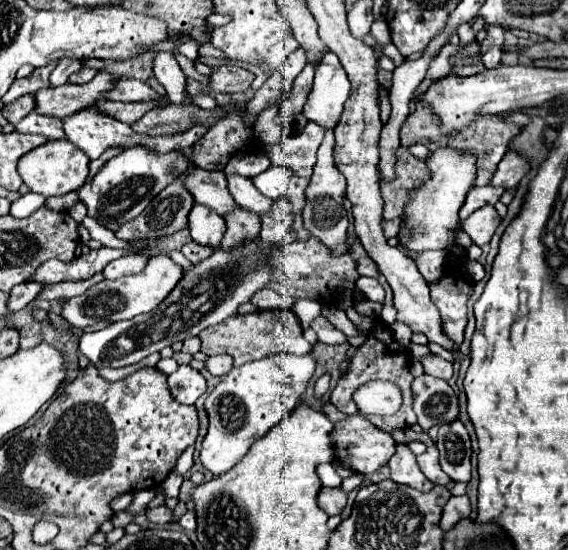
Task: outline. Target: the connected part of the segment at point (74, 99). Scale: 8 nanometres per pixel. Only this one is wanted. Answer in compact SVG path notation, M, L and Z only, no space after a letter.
M97 71L97 75L85 85L65 83L57 89L41 89L35 93L37 111L41 115L59 119L69 117L69 113L77 113L77 109L89 109L97 105L103 99L101 93L113 89L113 81L117 81L117 77L109 71Z

